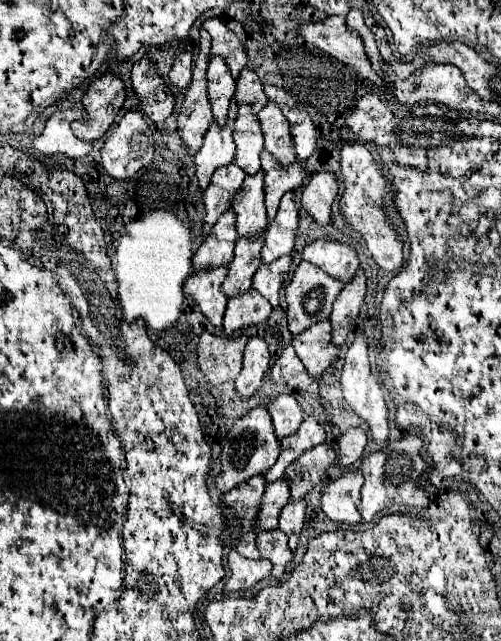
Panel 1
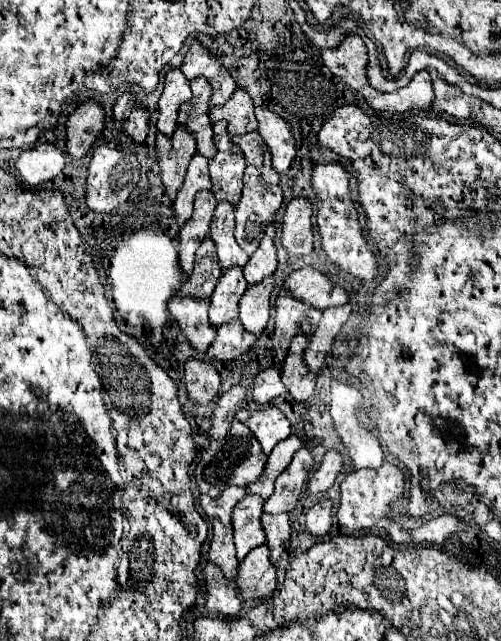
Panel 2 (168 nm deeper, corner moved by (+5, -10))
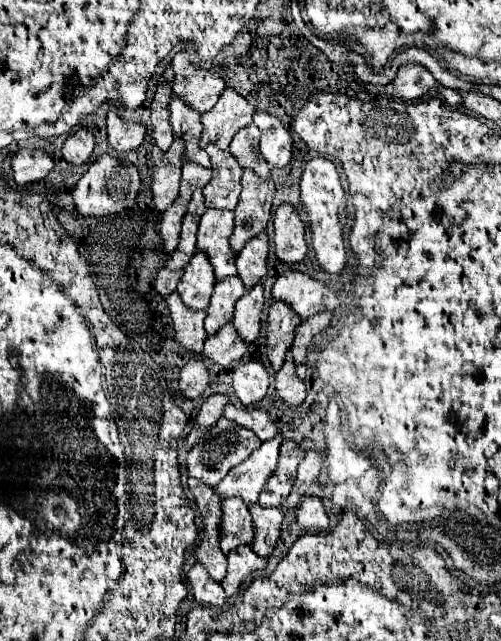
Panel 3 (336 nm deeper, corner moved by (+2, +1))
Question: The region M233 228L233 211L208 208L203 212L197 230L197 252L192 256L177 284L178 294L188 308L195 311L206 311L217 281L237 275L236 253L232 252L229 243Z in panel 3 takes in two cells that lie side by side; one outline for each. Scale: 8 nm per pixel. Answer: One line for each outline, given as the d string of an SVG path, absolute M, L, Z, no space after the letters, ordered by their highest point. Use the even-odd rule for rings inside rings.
M208 208L203 212L197 230L197 251L203 252L214 270L216 281L237 275L236 253L230 249L229 238L234 228L234 213L231 210Z
M196 252L186 266L177 291L182 302L195 311L206 311L214 285L214 270L203 252Z

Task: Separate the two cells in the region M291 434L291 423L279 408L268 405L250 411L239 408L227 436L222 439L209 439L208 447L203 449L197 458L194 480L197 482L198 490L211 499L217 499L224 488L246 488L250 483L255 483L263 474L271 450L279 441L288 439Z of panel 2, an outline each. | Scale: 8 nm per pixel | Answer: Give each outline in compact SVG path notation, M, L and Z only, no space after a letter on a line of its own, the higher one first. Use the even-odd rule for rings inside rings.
M263 405L258 410L245 410L239 408L235 419L244 423L251 429L252 435L258 439L265 455L270 455L271 450L279 441L288 439L292 434L291 423L284 412L274 406Z
M235 419L231 423L227 436L222 439L209 439L208 447L203 449L197 458L194 480L201 494L217 499L224 488L232 486L246 488L250 483L255 483L255 480L263 474L267 458L258 439L252 435L251 429Z

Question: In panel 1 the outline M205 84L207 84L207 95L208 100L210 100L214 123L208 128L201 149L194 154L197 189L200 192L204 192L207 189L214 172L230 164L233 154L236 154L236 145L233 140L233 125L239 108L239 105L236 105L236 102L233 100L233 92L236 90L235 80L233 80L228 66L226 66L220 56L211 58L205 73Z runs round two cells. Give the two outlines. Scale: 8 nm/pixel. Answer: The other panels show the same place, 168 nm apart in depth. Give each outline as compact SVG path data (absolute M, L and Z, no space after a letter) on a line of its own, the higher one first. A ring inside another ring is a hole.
M220 56L211 58L205 73L205 84L207 84L207 95L210 100L213 122L223 128L229 111L233 92L236 90L235 80L229 73Z
M233 100L230 103L227 120L223 128L211 124L204 137L201 149L195 152L194 168L197 178L197 189L204 192L212 175L221 167L230 164L236 145L233 140L233 125L236 120L239 105Z

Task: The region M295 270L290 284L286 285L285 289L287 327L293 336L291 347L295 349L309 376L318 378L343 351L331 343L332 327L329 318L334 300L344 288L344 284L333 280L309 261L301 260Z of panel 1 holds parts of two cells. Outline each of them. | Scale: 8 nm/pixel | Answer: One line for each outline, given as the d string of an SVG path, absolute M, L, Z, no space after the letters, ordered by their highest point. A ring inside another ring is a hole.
M301 260L295 270L290 284L286 285L285 289L287 327L292 336L303 333L305 329L311 328L319 321L329 320L334 300L344 288L344 284L333 280L325 271L315 267L309 261Z
M329 320L319 321L303 333L293 336L291 347L311 377L320 377L343 349L332 345L332 327Z

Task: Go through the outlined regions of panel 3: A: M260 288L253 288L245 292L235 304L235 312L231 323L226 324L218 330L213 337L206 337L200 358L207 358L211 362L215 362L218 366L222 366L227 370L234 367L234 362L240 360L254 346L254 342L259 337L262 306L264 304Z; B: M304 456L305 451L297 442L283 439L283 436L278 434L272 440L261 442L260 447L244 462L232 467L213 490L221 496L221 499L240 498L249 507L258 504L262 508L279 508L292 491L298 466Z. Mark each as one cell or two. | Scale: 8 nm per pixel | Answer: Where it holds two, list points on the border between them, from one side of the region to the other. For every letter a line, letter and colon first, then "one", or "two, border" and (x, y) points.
A: two, border (231, 323), (237, 335), (250, 347)
B: two, border (283, 439), (274, 471), (261, 488), (256, 500), (257, 503)

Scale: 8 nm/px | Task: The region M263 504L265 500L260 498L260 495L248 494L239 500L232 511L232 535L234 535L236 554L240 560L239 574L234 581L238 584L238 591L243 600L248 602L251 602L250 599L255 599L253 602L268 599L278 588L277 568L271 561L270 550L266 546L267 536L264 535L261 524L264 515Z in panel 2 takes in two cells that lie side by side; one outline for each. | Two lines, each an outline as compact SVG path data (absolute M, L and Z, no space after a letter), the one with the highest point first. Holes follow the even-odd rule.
M248 494L239 500L232 511L232 535L236 554L240 561L250 554L251 550L260 545L266 545L267 536L262 527L263 504L265 500L260 495Z
M266 545L255 547L240 561L239 574L236 576L238 591L243 600L257 602L268 599L277 587L277 568L270 558L270 550Z

